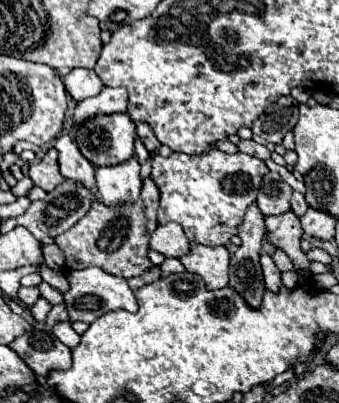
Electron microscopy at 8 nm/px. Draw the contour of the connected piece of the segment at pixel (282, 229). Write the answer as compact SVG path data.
M285 211L285 215L269 215L265 217L265 225L267 225L267 237L269 241L283 249L289 259L295 265L295 271L299 273L301 285L303 281L309 277L309 259L305 257L305 253L299 247L299 239L301 239L301 221L297 215L293 215L293 211Z

